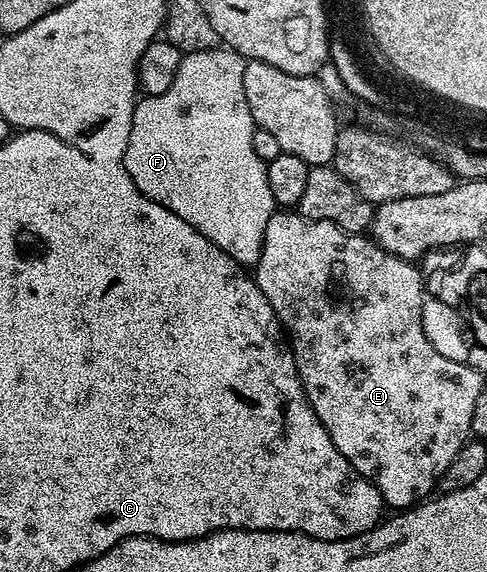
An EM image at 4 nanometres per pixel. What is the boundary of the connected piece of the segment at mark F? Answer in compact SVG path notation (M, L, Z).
M218 46L198 52L185 52L179 62L179 74L175 74L175 82L171 82L171 86L167 86L167 90L163 90L163 94L142 95L138 99L131 118L131 138L127 138L123 167L125 173L131 178L131 182L135 182L135 186L139 186L139 190L147 198L159 202L159 206L171 210L171 214L179 214L179 218L183 218L183 222L191 222L191 226L195 226L195 230L199 230L199 234L203 234L203 238L215 242L215 246L219 246L219 250L226 252L236 264L256 266L259 262L259 254L263 250L267 222L271 222L275 205L271 198L271 185L267 182L266 161L261 160L259 154L255 154L255 149L251 147L255 125L251 118L251 110L247 106L247 94L243 94L243 70L246 63L245 57L240 56L238 52L234 52L228 46Z

